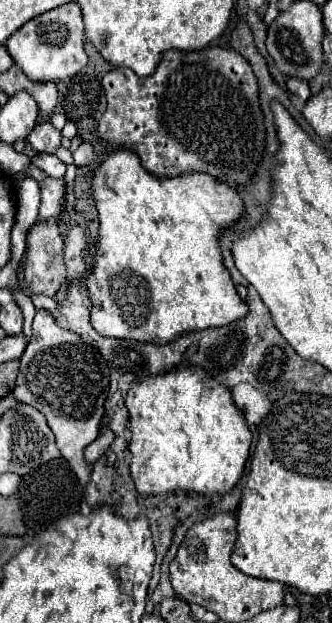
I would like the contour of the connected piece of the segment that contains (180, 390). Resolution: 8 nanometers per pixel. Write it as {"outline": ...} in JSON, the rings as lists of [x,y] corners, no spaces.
{"outline":[[[202,368],[174,370],[164,376],[150,376],[140,384],[132,384],[126,396],[126,408],[130,412],[130,472],[134,486],[140,494],[228,494],[244,474],[246,460],[250,456],[252,434],[246,426],[244,414],[234,406],[230,390],[210,380]]]}

